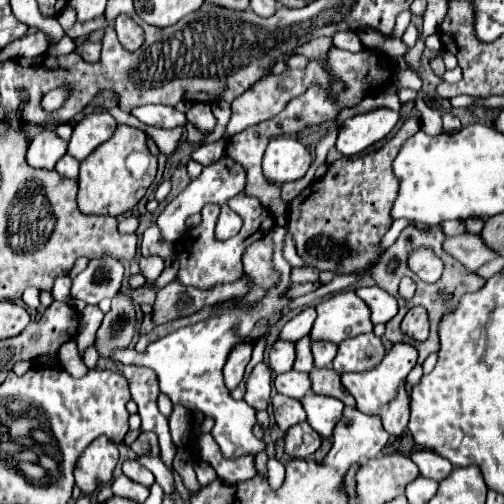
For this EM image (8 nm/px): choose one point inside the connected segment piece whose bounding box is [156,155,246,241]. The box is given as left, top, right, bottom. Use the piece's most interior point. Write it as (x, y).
(219, 182)

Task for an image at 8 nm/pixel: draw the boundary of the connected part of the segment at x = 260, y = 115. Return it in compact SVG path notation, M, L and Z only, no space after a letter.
M310 61L310 65L306 69L288 69L284 71L282 75L266 75L264 79L260 79L260 83L254 83L248 91L244 91L242 95L238 95L234 101L232 101L232 117L226 125L226 131L224 131L224 139L244 131L246 127L252 127L252 125L258 125L266 119L272 119L276 117L282 109L284 109L284 103L288 103L288 99L300 95L306 91L306 87L310 87L312 81L318 81L322 83L328 91L330 91L330 79L328 79L328 71L316 63L316 61Z

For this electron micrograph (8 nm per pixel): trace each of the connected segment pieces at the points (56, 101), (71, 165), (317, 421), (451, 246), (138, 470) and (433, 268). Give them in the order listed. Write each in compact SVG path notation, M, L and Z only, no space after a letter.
M56 87L56 89L52 89L50 93L46 93L44 99L42 99L44 111L54 113L56 109L60 109L62 103L68 99L68 93L70 93L70 87Z
M66 153L66 155L56 163L56 171L58 171L62 177L76 179L76 177L78 177L78 165L80 165L80 163Z
M308 393L304 399L300 399L304 405L304 411L308 415L308 423L320 437L330 437L334 431L334 425L338 423L344 403L334 397L322 397Z
M454 235L446 237L444 241L444 251L458 259L468 271L476 271L480 265L486 261L498 257L494 251L490 251L478 235Z
M124 461L122 471L126 477L130 477L132 481L136 481L144 487L152 487L152 483L154 483L154 475L148 469L144 469L138 461Z
M416 249L408 257L410 269L426 283L436 283L442 273L442 261L430 249Z

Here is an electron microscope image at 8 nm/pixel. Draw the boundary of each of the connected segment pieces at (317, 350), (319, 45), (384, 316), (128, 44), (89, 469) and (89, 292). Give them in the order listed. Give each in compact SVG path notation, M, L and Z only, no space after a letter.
M312 341L312 355L314 355L314 365L316 367L330 367L332 359L336 357L336 343L330 341Z
M322 37L322 39L314 39L312 43L306 43L304 47L300 47L300 55L306 55L308 59L316 59L324 63L328 57L328 49L332 47L334 47L332 37Z
M376 285L358 287L356 295L370 307L372 323L388 323L398 313L396 299L392 295L388 295L384 289L376 287Z
M120 15L116 19L116 25L114 27L116 27L118 39L120 39L120 43L122 43L124 49L134 51L134 49L138 49L142 45L142 41L144 41L142 27L134 19L130 19L128 15Z
M102 435L100 439L94 439L88 451L84 451L84 455L80 455L76 463L76 469L74 469L76 485L86 495L94 493L96 489L104 487L112 479L112 471L116 463L118 463L116 443L112 443L106 435Z
M112 257L92 259L90 265L72 279L72 299L98 305L104 297L118 293L124 279L124 267Z

